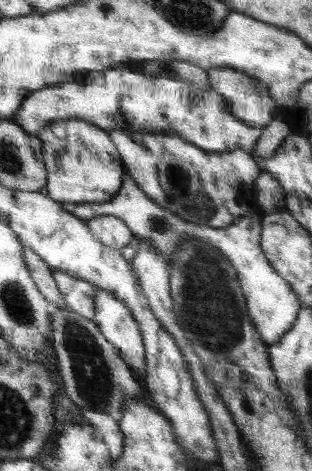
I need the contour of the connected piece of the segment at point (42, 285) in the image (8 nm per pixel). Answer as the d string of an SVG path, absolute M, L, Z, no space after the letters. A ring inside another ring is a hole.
M25 247L25 261L41 294L54 305L55 309L66 307L54 276L52 276L51 267L30 247Z

